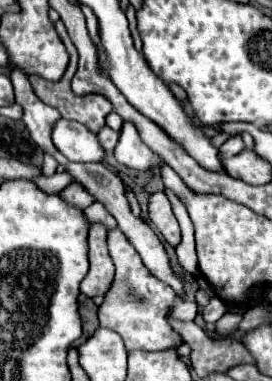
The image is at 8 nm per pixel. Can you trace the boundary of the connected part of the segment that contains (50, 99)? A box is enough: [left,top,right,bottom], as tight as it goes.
[31,21,113,133]

